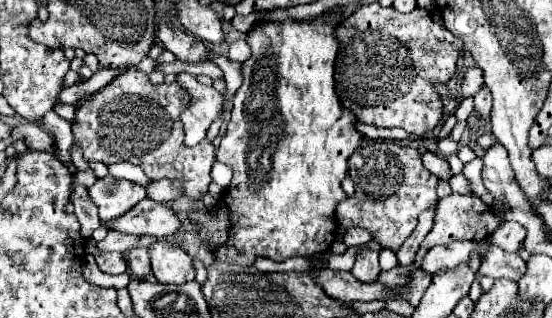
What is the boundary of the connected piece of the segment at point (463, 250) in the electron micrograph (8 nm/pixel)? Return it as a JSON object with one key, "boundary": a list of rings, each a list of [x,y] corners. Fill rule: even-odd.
{"boundary":[[[472,240],[452,242],[452,244],[446,244],[446,246],[434,246],[426,252],[420,270],[426,272],[426,274],[434,274],[440,268],[456,268],[458,264],[470,260],[470,252],[476,246],[478,244],[472,242]]]}

